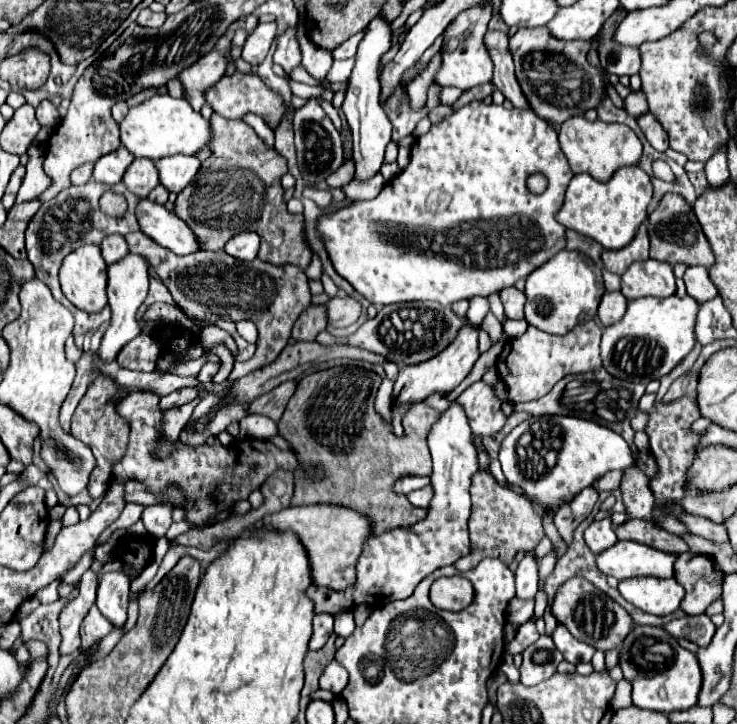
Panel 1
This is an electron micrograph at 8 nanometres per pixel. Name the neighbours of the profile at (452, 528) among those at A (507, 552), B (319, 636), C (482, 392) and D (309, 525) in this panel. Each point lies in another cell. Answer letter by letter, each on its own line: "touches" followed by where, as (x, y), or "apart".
A: touches (468, 518)
B: touches (325, 612)
C: touches (466, 416)
D: touches (356, 572)

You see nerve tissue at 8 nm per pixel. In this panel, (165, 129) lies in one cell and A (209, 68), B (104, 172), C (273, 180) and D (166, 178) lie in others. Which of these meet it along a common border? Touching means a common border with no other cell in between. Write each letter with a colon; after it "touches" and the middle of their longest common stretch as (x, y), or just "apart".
A: touches (191, 104)
B: touches (128, 150)
C: touches (211, 132)
D: touches (174, 154)

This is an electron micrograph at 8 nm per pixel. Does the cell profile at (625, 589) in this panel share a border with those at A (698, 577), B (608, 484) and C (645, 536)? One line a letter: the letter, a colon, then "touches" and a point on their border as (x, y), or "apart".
A: touches (683, 589)
B: apart
C: apart

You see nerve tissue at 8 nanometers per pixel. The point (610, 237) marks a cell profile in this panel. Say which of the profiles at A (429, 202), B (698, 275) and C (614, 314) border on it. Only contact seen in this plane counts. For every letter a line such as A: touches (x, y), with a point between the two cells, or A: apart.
A: touches (562, 205)
B: apart
C: apart

